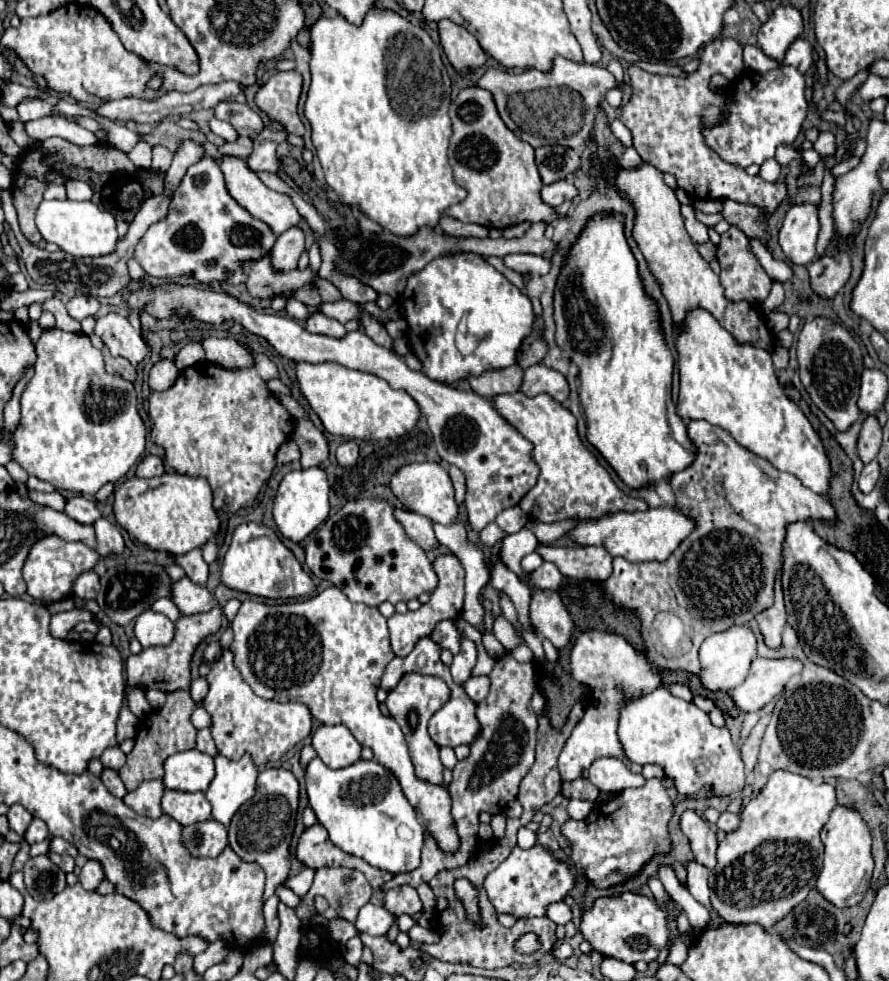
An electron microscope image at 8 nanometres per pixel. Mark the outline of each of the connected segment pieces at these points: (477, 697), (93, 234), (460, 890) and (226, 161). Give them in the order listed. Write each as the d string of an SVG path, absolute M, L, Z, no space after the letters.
M472 677L464 683L464 691L474 703L480 703L488 695L488 685L490 685L488 677Z
M42 201L36 213L36 225L46 241L56 243L72 257L102 257L114 253L118 241L114 215L98 209L92 201Z
M460 879L454 883L456 895L464 901L464 907L468 909L468 915L472 917L472 921L476 921L476 889L472 889L472 885L468 885L468 881Z
M220 157L220 167L224 171L226 177L226 185L230 195L244 207L248 209L248 213L252 213L252 217L262 219L276 235L282 235L284 231L288 231L290 227L296 227L300 223L300 213L296 211L294 203L290 201L290 197L280 195L276 191L270 191L258 177L256 173L246 165L246 161L238 159L238 157Z

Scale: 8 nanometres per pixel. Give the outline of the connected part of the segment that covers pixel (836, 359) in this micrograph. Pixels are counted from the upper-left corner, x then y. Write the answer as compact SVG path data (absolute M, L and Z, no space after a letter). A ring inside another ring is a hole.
M814 317L806 321L798 337L798 363L800 363L800 381L806 387L814 405L834 423L838 431L850 429L852 423L860 417L858 409L858 391L862 375L862 351L854 337L838 323L826 317Z

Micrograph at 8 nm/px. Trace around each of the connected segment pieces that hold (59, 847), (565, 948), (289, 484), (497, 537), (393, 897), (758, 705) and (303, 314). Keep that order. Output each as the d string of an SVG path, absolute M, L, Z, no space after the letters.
M54 837L52 839L52 843L50 843L50 849L54 851L54 853L66 853L66 855L70 855L70 857L76 857L78 855L78 851L76 851L76 847L72 845L72 843L68 843L66 839L62 839L62 837Z
M564 941L564 943L558 943L558 945L550 951L550 955L552 955L554 959L558 959L558 961L568 959L572 953L574 953L574 949L572 949L572 947L570 947L570 943L566 943L566 941Z
M322 467L290 471L288 475L284 475L274 499L274 521L280 533L292 539L294 543L308 537L328 517L328 511L330 511L328 491L330 491L330 485Z
M490 523L490 525L486 525L486 527L480 531L480 539L482 539L482 543L488 545L488 547L492 547L492 545L498 543L498 541L502 541L504 537L506 537L506 533L504 533L496 523Z
M402 885L402 887L396 887L396 889L390 889L386 893L386 899L384 899L384 907L388 911L392 911L394 915L412 915L416 911L422 909L422 903L420 903L420 897L416 893L414 887L410 885Z
M754 659L748 677L732 689L730 697L744 713L760 711L778 693L782 693L788 679L798 673L800 661L796 659Z
M290 299L290 301L288 301L288 305L286 305L286 313L288 313L288 317L298 319L298 321L304 321L304 319L310 315L310 313L308 313L308 307L306 307L304 303L296 301L296 299Z

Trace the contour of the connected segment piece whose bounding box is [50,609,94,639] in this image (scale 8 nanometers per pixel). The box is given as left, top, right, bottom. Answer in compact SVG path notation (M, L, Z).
M76 609L66 611L66 613L56 613L52 615L50 621L50 633L58 639L66 639L68 631L78 623L78 621L94 621L94 615L90 611L80 611L76 613Z

